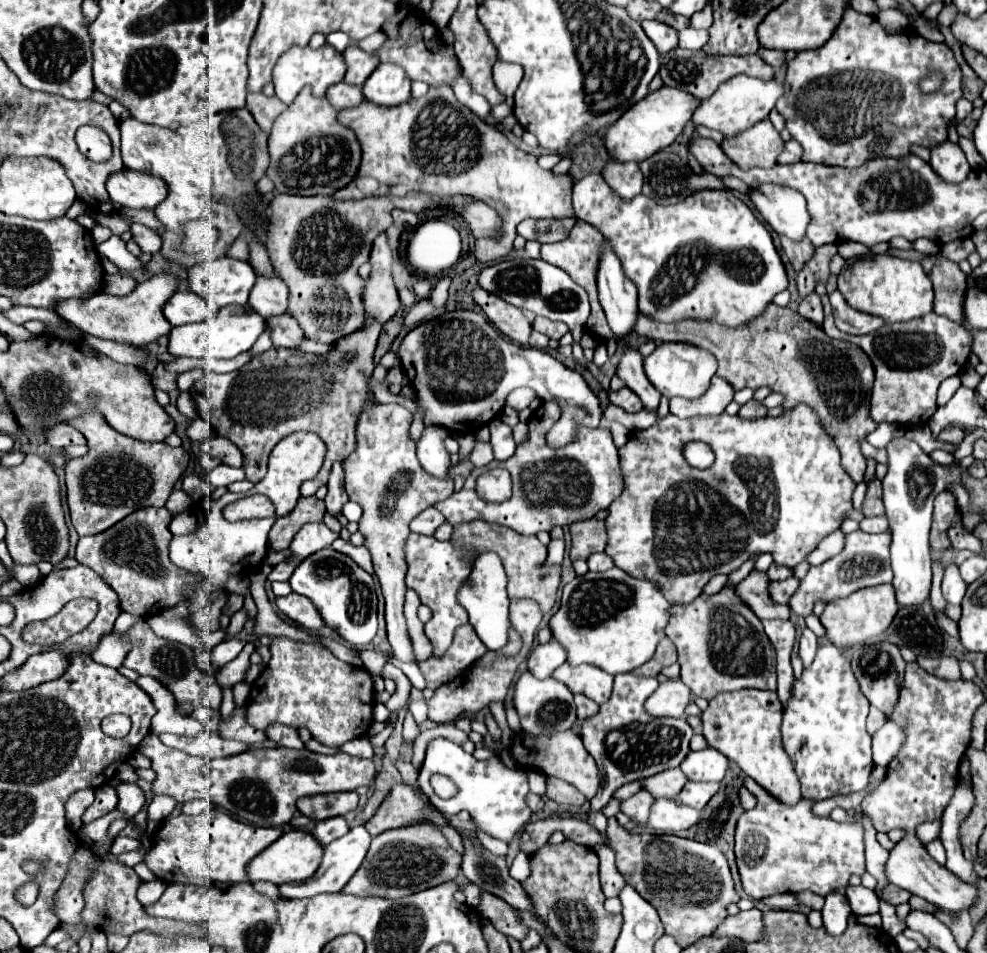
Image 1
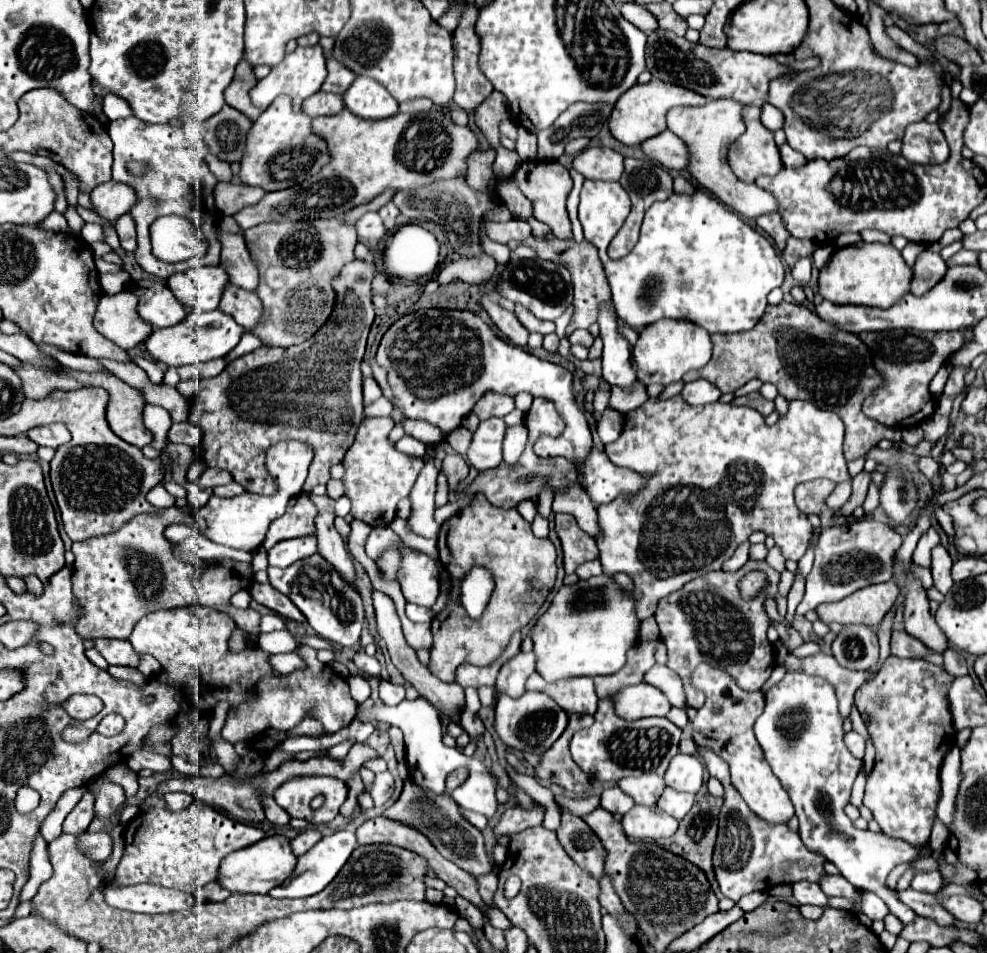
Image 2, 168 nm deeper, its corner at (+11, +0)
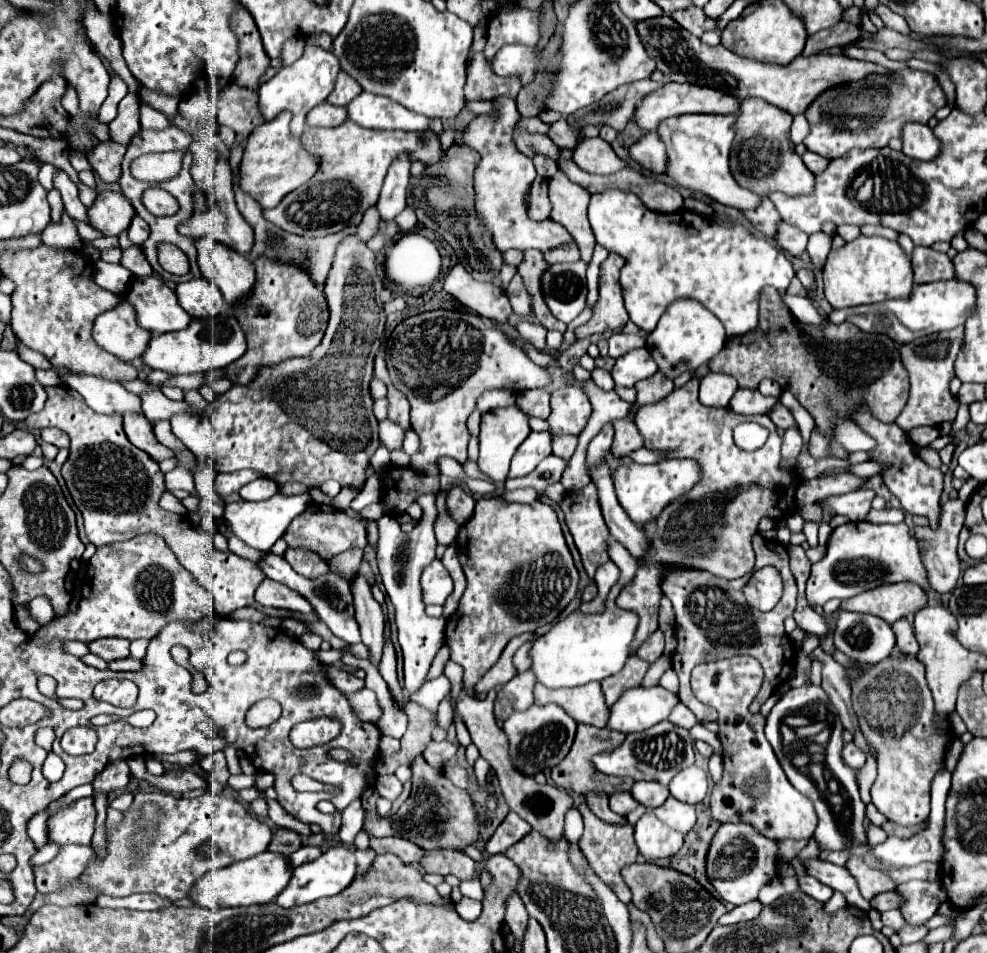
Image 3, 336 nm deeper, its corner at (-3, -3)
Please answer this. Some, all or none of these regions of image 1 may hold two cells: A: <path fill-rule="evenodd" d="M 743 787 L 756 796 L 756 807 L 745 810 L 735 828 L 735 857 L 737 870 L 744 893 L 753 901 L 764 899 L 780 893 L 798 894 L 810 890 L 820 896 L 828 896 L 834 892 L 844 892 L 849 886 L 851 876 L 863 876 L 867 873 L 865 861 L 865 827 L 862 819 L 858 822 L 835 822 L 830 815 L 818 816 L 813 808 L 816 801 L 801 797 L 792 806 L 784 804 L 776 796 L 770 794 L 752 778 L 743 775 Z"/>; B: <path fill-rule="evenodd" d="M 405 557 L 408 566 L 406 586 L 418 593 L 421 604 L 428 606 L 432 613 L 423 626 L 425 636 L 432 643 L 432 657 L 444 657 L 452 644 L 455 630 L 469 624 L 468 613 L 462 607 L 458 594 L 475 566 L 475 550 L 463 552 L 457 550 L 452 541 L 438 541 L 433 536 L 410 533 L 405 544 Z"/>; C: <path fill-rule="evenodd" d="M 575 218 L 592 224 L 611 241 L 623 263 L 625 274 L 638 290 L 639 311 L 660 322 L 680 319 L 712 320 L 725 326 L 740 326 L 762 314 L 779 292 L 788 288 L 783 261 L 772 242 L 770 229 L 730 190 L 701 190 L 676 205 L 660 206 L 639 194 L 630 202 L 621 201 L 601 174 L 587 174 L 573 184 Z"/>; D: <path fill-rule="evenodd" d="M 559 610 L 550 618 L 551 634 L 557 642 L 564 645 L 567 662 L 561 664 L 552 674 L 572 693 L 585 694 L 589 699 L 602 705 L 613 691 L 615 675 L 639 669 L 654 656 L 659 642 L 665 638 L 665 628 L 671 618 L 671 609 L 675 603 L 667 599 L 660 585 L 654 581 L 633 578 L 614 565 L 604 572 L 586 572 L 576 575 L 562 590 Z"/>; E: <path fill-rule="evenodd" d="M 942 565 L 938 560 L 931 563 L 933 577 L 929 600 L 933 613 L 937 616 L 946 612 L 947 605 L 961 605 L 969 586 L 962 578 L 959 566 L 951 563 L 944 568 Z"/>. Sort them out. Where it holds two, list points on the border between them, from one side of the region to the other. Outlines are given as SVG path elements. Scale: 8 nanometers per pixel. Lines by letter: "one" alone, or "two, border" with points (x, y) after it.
A: one
B: one
C: one
D: two, border (567, 662), (574, 665), (591, 663), (614, 675)
E: two, border (945, 568), (940, 583), (940, 590), (947, 604)

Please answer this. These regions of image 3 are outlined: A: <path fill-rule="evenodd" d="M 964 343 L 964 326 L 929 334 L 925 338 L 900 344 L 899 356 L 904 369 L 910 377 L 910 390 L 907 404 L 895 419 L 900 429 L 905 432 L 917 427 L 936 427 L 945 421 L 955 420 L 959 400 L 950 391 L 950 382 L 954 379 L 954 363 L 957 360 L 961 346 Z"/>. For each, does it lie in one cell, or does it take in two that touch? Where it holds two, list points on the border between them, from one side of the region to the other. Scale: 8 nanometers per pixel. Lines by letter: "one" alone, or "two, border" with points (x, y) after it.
A: one

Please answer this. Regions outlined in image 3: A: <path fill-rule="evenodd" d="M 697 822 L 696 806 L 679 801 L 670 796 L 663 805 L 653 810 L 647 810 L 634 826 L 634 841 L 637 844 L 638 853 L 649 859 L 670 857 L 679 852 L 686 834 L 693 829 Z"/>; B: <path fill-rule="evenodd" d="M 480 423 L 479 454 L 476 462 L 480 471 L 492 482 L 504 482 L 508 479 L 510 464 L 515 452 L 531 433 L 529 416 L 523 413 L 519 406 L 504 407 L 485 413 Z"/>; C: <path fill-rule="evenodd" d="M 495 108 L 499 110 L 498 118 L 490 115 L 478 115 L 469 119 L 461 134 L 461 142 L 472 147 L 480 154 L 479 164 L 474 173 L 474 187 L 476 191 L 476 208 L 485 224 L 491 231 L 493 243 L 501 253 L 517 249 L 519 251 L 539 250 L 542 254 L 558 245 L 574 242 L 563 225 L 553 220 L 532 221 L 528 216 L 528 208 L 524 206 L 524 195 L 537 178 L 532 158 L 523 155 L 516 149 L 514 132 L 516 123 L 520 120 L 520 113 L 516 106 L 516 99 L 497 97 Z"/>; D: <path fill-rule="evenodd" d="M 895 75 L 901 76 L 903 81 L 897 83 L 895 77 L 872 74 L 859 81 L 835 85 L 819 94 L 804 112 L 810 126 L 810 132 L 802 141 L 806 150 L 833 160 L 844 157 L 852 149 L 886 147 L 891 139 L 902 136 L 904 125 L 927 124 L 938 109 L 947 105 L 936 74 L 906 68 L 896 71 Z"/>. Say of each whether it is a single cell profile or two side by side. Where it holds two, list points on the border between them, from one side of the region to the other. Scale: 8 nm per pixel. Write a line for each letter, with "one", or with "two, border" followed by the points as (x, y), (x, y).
A: two, border (652, 810), (665, 824), (685, 834)
B: one
C: one
D: one

